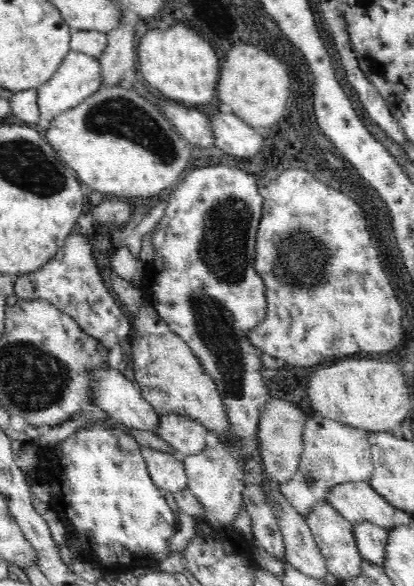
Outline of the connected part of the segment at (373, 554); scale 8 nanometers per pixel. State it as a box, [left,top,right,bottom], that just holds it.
[354,522,389,567]

